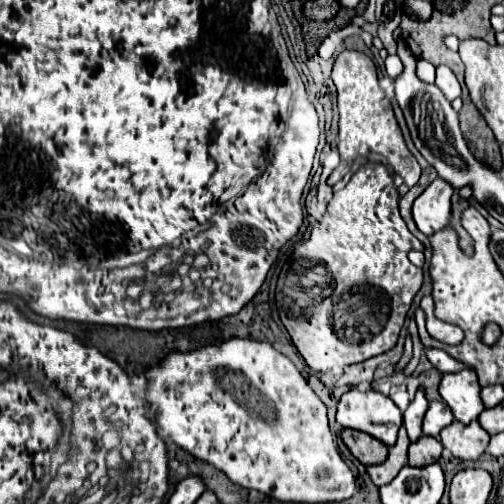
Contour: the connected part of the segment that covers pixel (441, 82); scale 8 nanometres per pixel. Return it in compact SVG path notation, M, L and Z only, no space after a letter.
M439 66L439 68L437 68L435 86L445 94L445 98L447 98L449 102L455 100L457 96L461 96L461 86L459 86L455 74L453 74L447 66Z

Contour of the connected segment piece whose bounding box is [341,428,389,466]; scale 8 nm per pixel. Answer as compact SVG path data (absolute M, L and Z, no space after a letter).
M341 430L341 440L345 446L351 450L351 454L365 466L369 464L381 464L387 458L387 446L381 444L379 440L373 440L373 436L365 432L355 432L355 430Z

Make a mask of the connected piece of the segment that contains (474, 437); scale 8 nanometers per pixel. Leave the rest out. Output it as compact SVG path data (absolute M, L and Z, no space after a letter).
M453 420L453 424L441 430L439 438L443 448L447 448L459 460L477 460L489 444L489 434L485 434L477 420L467 426Z

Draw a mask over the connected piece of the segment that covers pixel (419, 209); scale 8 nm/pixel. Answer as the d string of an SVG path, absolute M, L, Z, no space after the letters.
M437 178L413 204L413 218L417 228L431 236L437 230L449 226L451 220L451 196L453 186L449 182Z

